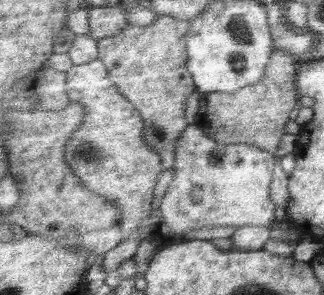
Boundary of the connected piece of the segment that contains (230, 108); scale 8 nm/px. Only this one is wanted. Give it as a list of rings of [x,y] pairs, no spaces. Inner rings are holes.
[[[276,51],[269,57],[263,77],[253,85],[233,93],[221,91],[204,94],[200,98],[198,121],[194,124],[219,143],[225,145],[247,143],[274,154],[279,146],[279,138],[286,133],[283,131],[283,125],[287,123],[289,113],[297,105],[297,87],[295,87],[297,71],[295,63],[291,63],[289,57],[291,55],[288,53]]]

